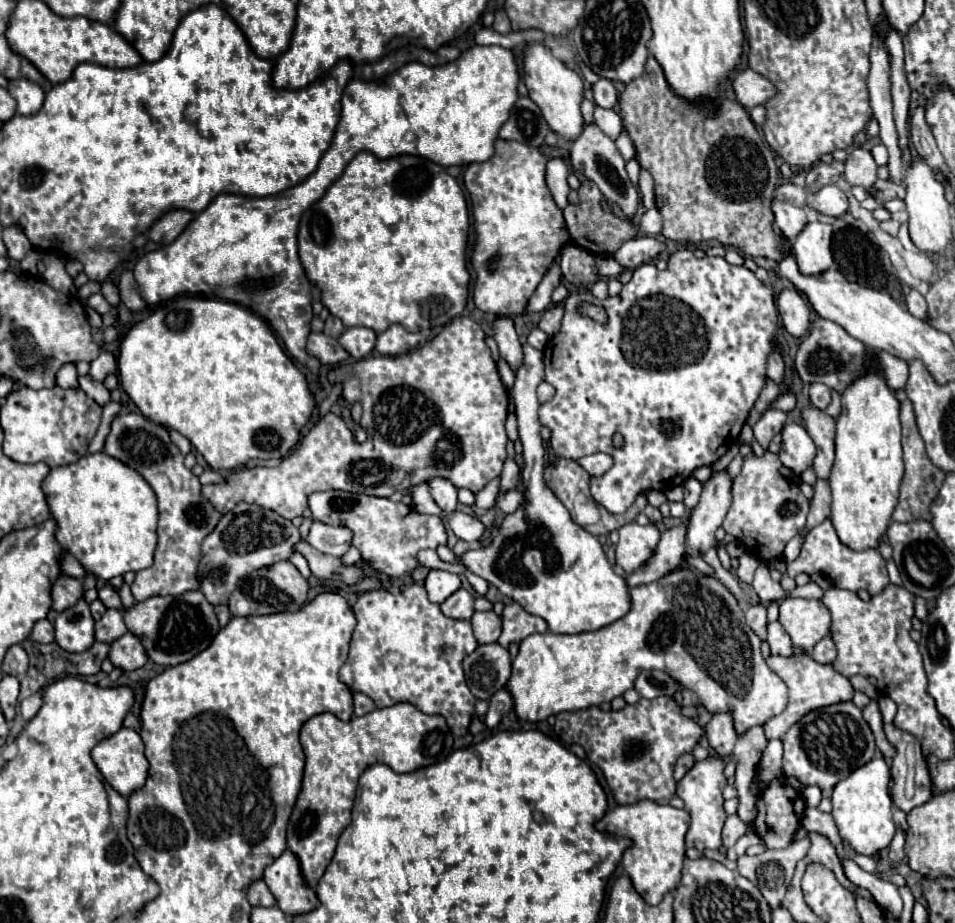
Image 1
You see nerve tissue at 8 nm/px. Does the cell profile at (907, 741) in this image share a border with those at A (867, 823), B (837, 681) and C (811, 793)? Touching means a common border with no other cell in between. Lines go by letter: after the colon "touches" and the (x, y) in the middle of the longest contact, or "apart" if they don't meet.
A: touches (890, 771)
B: apart
C: apart

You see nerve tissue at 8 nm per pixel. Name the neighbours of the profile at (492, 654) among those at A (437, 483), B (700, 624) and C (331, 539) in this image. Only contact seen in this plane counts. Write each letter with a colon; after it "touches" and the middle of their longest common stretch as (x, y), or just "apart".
A: apart
B: touches (510, 673)
C: apart

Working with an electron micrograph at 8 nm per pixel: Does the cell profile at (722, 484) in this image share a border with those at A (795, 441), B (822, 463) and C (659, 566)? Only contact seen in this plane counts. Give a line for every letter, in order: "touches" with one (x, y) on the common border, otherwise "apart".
A: apart
B: apart
C: touches (685, 540)

